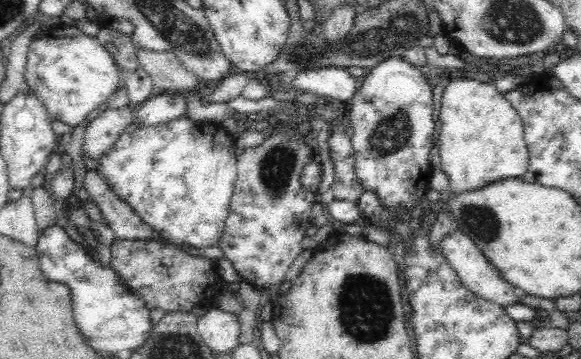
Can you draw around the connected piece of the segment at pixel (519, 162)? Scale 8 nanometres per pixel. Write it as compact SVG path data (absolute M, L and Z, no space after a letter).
M468 76L450 79L442 92L439 120L440 132L437 138L440 169L450 179L452 194L482 188L493 180L527 177L529 152L525 143L522 117L494 83L482 82Z

